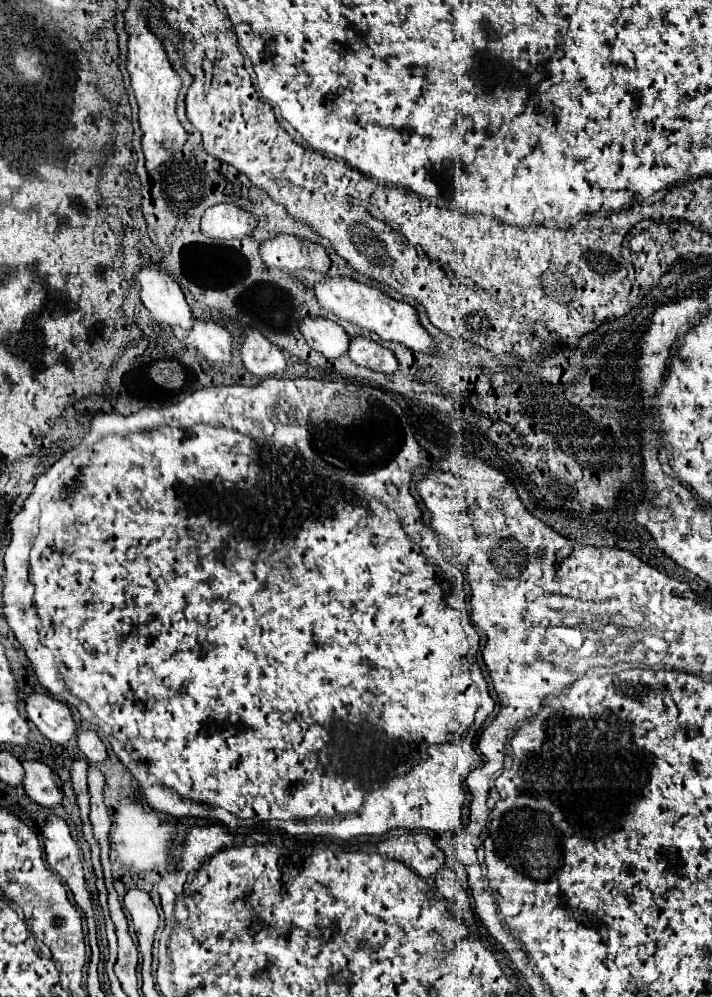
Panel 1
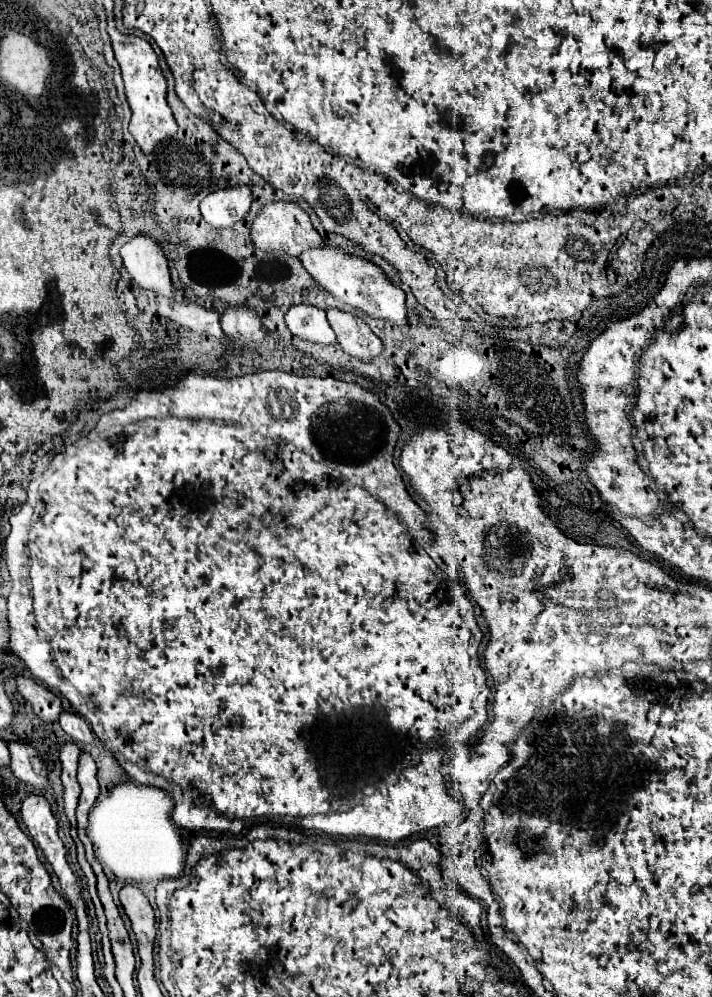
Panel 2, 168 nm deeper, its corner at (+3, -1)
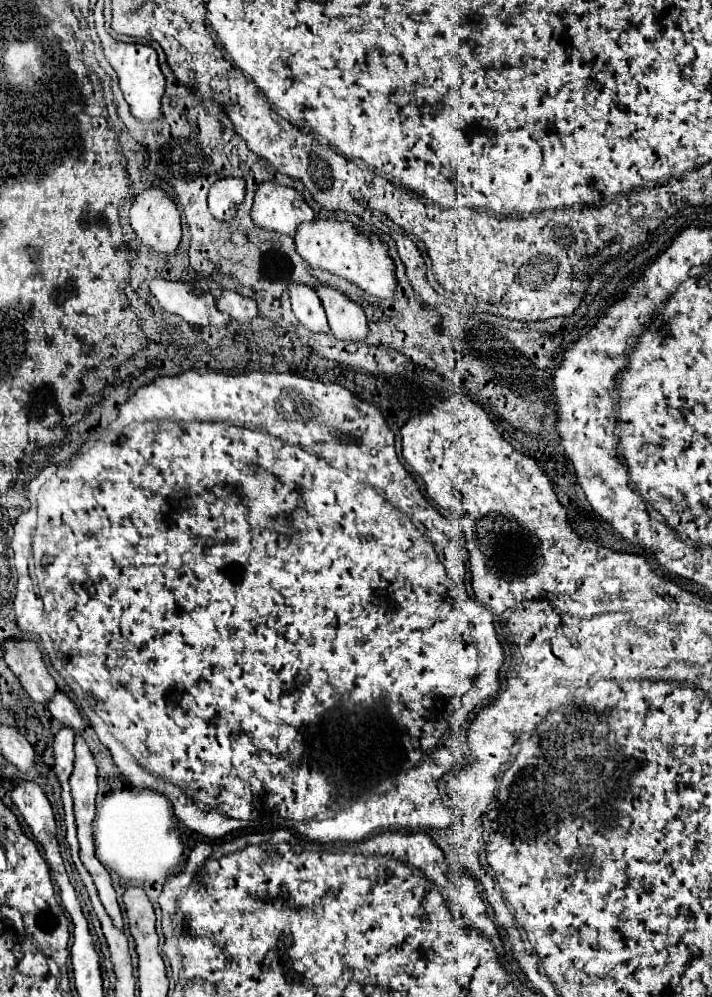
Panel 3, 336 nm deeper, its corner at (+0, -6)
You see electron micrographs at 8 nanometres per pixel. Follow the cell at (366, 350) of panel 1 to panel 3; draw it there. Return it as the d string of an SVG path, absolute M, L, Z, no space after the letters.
M321 285L317 289L317 295L325 307L331 333L339 341L349 341L349 343L365 341L369 333L367 317L357 303L349 301L343 293L327 285Z

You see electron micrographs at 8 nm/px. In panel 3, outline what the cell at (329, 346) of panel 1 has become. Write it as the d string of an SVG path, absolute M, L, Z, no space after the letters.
M291 283L291 305L297 321L315 333L329 335L327 317L317 293L311 287Z

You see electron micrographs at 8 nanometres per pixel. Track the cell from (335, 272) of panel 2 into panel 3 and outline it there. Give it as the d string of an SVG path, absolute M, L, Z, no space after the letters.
M315 219L313 223L305 223L299 227L295 235L295 247L303 261L307 261L313 269L323 269L333 275L347 279L369 295L377 299L391 299L397 289L395 265L387 255L387 247L381 243L377 235L361 235L353 233L349 223L339 223L335 219Z

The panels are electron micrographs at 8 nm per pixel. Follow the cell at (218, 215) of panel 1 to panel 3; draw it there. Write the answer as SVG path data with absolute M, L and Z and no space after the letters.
M237 177L219 179L209 189L209 211L217 221L231 221L245 199L245 181Z

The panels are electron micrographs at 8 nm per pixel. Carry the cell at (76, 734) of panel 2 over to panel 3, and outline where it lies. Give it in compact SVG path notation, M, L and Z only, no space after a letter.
M61 691L55 693L55 697L49 701L47 709L51 711L51 715L55 719L59 719L63 725L69 725L75 733L81 733L81 729L85 729L85 721L79 713L79 709L75 707L75 703Z

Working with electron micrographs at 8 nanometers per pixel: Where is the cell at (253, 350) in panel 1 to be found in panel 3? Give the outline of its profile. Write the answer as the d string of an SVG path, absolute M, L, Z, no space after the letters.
M223 291L223 295L217 301L217 309L239 323L247 323L257 315L257 303L253 299L241 297L235 291Z

